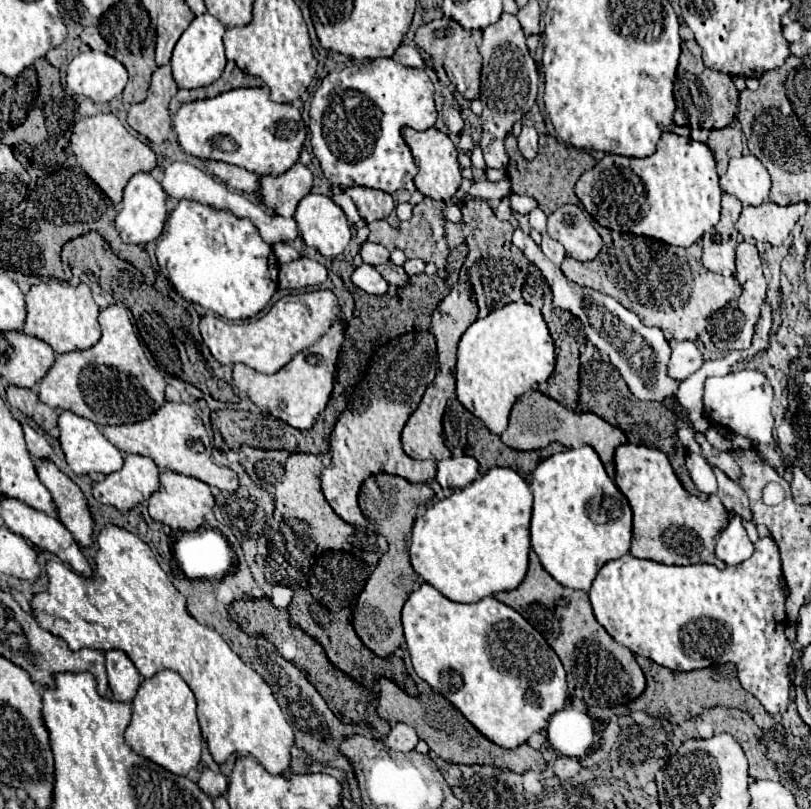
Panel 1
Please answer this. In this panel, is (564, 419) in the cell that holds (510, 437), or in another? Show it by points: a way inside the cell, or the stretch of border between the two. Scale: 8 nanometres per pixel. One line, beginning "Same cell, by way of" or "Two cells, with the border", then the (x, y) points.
Same cell, by way of (536, 420)

